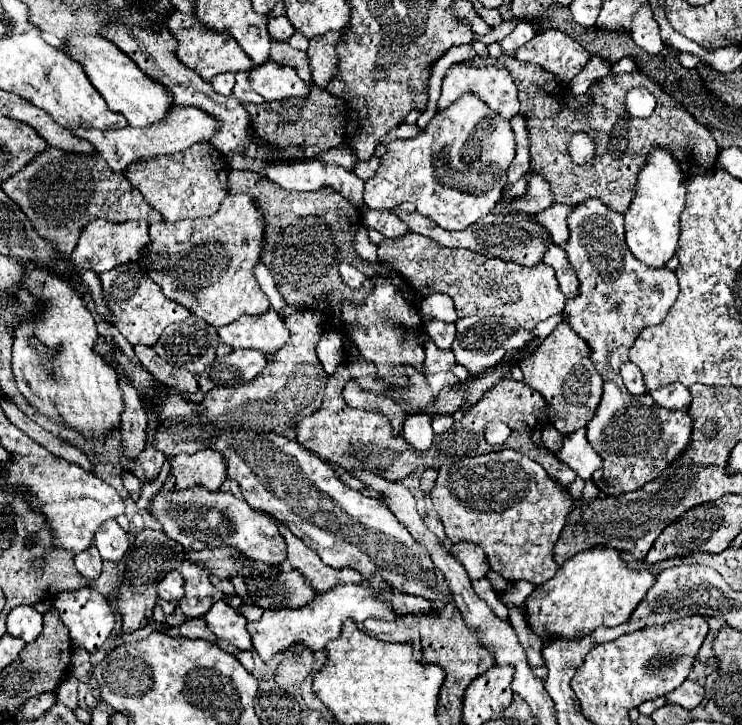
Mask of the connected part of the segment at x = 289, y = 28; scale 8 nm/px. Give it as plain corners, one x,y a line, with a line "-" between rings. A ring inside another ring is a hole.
285,16
269,18
267,26
269,26
269,36
275,40
283,40
283,42
287,42
291,38
291,32
295,32
293,24

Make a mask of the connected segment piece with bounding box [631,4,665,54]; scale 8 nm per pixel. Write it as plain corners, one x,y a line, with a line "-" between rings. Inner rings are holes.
645,4
635,14
633,24
631,24
631,34
633,34
633,40
651,54
659,54
663,50
663,46
665,46
661,36
659,36
657,22
653,20
653,12
651,12
649,4

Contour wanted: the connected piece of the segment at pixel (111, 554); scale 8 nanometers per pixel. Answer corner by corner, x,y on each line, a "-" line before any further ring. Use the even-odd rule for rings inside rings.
107,520
99,526
99,532
95,532
95,546
103,560
119,562
129,550
129,534
115,520

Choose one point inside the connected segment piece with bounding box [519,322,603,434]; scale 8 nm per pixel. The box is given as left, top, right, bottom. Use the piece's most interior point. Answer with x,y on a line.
561,369

